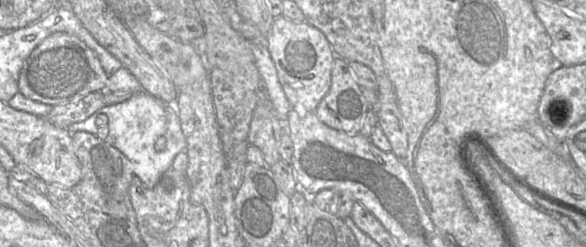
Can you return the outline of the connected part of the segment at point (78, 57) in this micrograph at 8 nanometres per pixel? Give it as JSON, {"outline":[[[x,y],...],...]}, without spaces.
{"outline":[[[55,32],[46,37],[25,59],[21,68],[18,88],[25,97],[48,104],[64,105],[84,96],[106,91],[108,75],[95,53],[77,36]]]}

